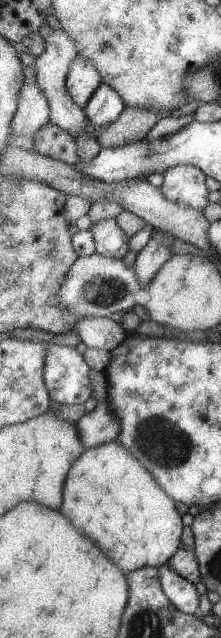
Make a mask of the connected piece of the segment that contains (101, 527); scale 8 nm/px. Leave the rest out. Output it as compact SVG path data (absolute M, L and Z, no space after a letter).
M112 440L84 450L67 471L63 485L64 507L58 511L64 511L64 515L68 515L68 519L72 519L72 523L88 535L88 539L96 539L96 543L100 543L100 551L104 551L108 559L116 559L124 571L131 572L142 566L158 569L179 549L182 523L178 511L174 509L174 500L154 483L154 477L150 477L148 471L144 471L138 460L118 441Z

